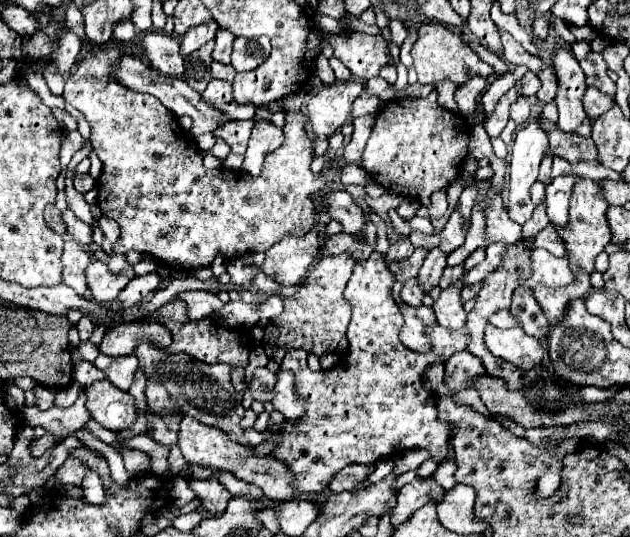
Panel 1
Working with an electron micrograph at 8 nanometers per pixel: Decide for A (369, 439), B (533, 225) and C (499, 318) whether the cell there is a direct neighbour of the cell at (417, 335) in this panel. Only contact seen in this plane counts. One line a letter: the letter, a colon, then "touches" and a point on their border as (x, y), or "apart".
A: touches (424, 332)
B: apart
C: apart

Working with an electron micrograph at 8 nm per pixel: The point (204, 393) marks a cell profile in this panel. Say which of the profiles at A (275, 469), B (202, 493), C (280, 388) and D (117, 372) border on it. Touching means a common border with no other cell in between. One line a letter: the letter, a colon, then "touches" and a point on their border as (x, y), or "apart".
A: touches (216, 429)
B: apart
C: apart
D: touches (137, 360)

